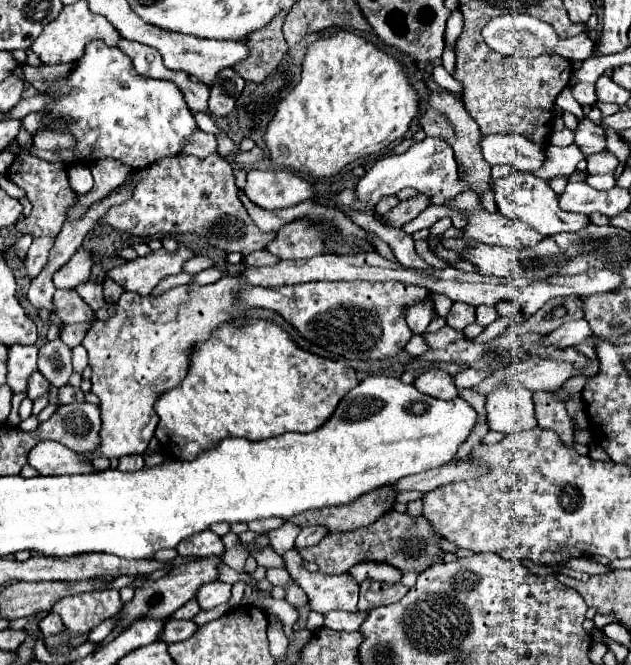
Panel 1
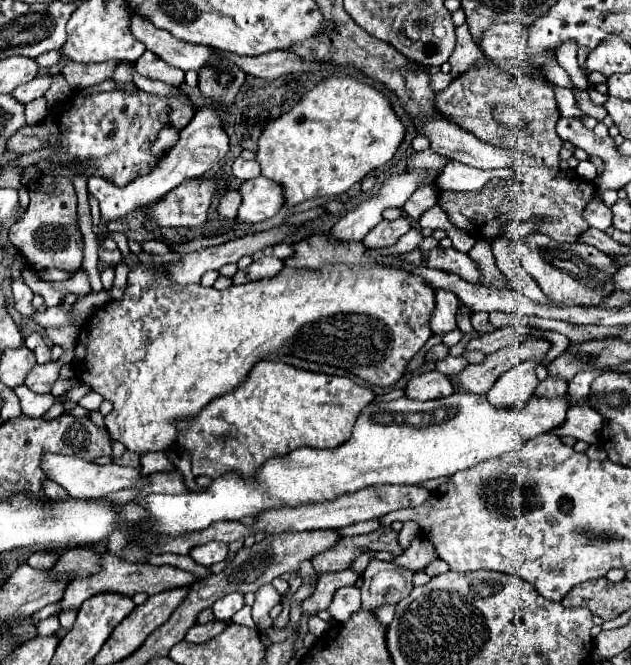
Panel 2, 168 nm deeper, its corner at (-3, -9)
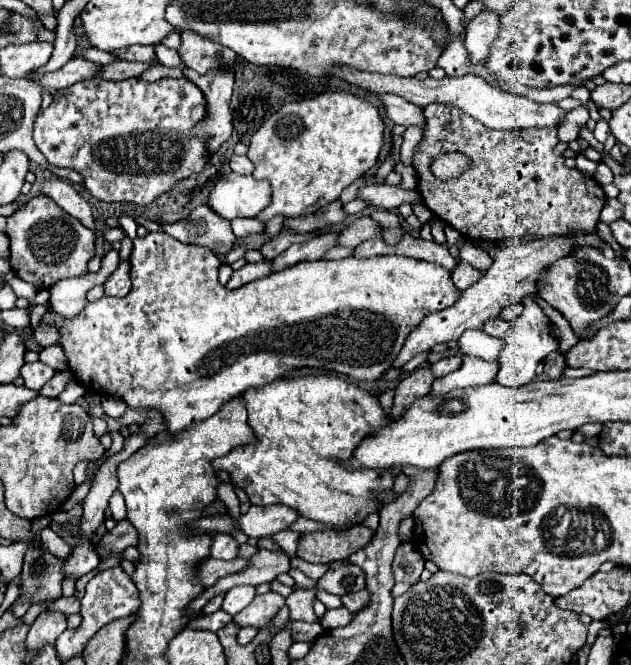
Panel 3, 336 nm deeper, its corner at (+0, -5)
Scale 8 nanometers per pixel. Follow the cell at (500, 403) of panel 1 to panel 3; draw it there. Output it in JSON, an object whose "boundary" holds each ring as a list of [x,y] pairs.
{"boundary":[[[526,297],[524,303],[524,311],[518,317],[518,321],[512,325],[512,329],[506,333],[504,337],[504,349],[500,353],[500,371],[496,381],[506,385],[506,387],[522,387],[526,383],[530,383],[536,375],[536,365],[550,355],[552,351],[558,349],[558,335],[554,333],[554,325],[550,323],[550,319],[544,315],[542,307],[538,305],[536,297]]]}

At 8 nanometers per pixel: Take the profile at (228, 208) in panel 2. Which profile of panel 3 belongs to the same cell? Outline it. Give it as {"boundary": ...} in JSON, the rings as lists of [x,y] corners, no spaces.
{"boundary":[[[208,205],[196,207],[186,219],[176,223],[164,223],[162,231],[182,243],[204,245],[222,257],[232,251],[236,237],[230,229],[230,221],[218,217]]]}

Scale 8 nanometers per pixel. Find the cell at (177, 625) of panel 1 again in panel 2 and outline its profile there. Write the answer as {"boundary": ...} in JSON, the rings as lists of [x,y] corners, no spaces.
{"boundary":[[[211,621],[211,623],[205,623],[205,625],[193,625],[187,631],[185,641],[187,643],[205,643],[205,641],[213,639],[215,635],[219,635],[223,629],[225,629],[225,625],[221,621]]]}

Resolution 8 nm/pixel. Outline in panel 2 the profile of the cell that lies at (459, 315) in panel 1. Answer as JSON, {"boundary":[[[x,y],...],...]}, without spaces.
{"boundary":[[[473,313],[471,315],[471,325],[473,325],[473,329],[477,331],[477,333],[487,333],[487,331],[495,331],[495,327],[489,323],[489,319],[487,319],[487,313]]]}

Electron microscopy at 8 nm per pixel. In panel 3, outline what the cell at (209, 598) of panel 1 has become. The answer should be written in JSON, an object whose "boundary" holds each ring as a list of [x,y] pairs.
{"boundary":[[[242,585],[242,587],[234,587],[226,593],[222,609],[230,615],[240,613],[244,607],[248,607],[252,603],[252,599],[256,597],[256,587],[252,585]]]}

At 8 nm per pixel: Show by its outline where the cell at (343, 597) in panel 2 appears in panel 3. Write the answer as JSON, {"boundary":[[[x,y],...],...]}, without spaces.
{"boundary":[[[362,589],[358,593],[348,593],[346,597],[342,597],[342,605],[350,611],[350,613],[358,613],[360,609],[364,609],[370,603],[370,593],[368,589]]]}

